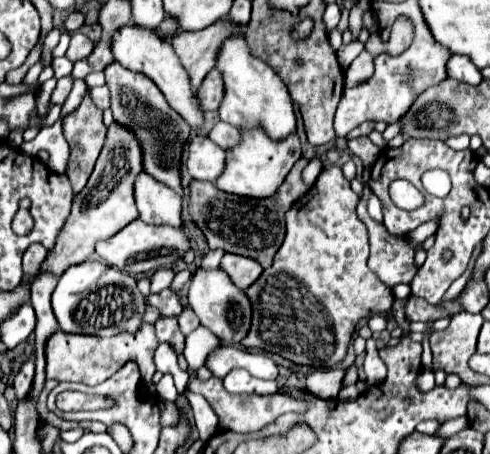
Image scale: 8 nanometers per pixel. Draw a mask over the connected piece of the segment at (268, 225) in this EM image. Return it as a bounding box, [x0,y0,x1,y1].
[189,158,309,268]

